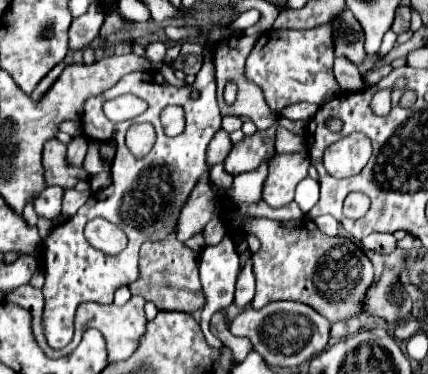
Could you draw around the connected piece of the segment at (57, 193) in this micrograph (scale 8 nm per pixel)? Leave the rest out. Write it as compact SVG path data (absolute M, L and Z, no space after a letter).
M46 187L46 191L42 191L42 195L34 201L34 209L40 217L46 219L56 219L60 217L62 211L62 195L64 195L64 187Z

